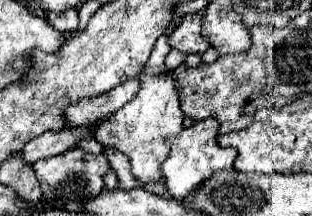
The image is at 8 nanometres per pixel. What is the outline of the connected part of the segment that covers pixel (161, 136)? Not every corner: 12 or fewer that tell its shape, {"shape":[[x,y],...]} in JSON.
{"shape":[[171,72],[139,74],[137,96],[95,140],[129,156],[141,186],[159,182],[167,136],[183,130]]}

